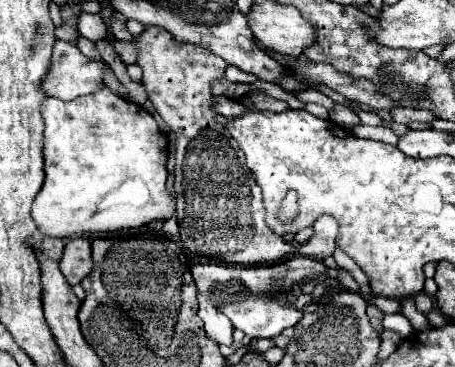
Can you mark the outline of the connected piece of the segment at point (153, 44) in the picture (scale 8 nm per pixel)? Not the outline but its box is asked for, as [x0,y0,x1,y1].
[133,27,295,265]

